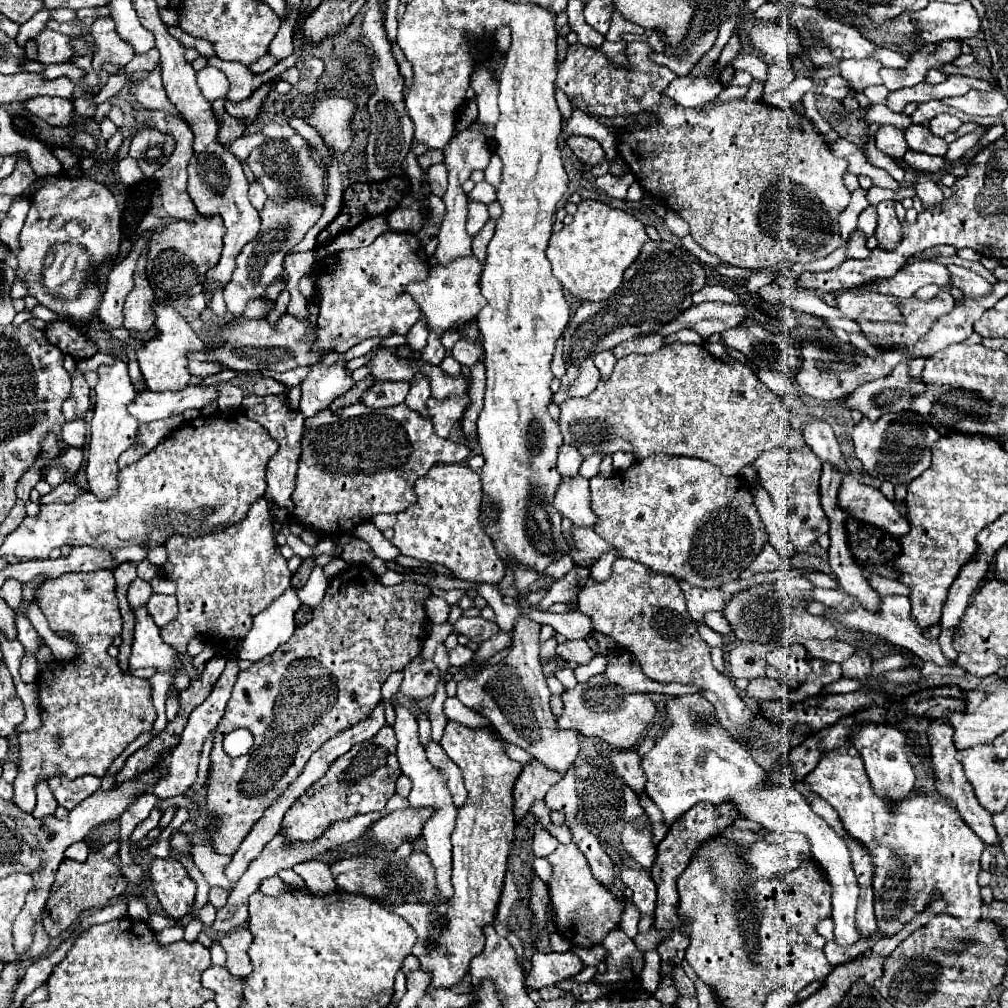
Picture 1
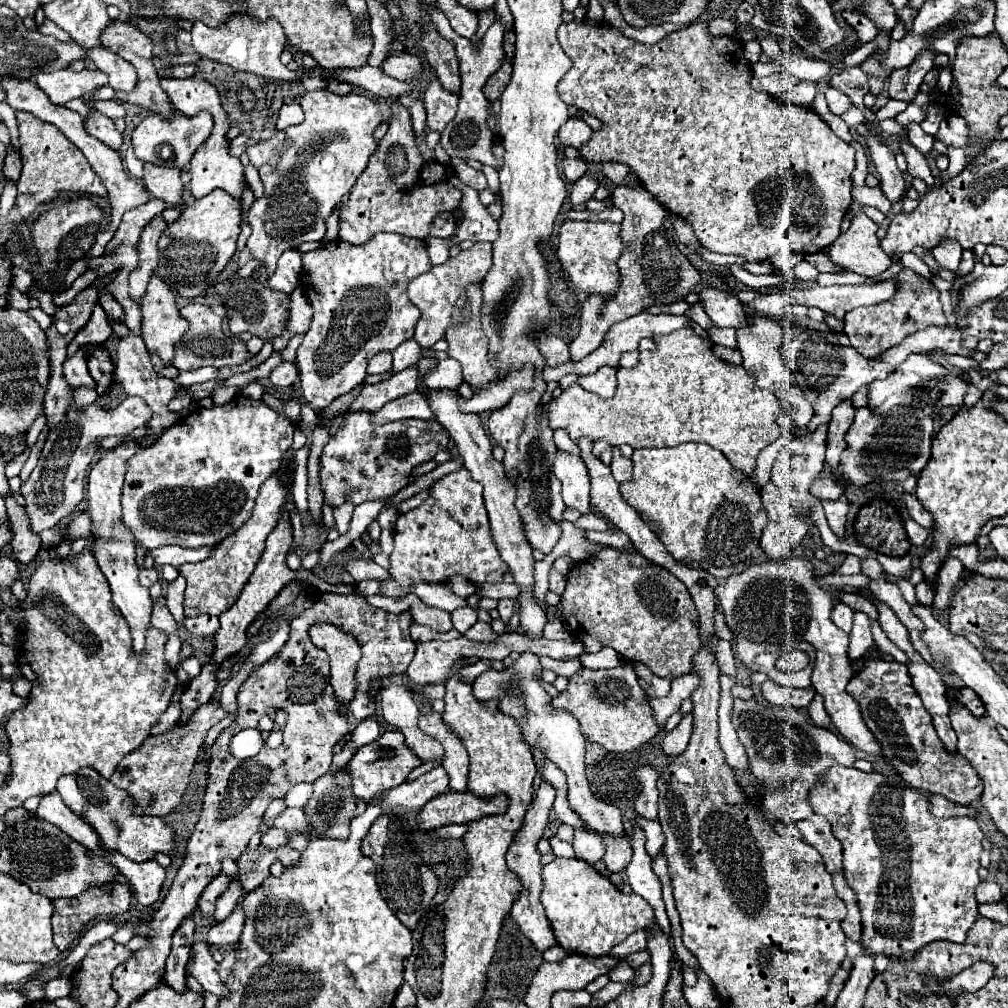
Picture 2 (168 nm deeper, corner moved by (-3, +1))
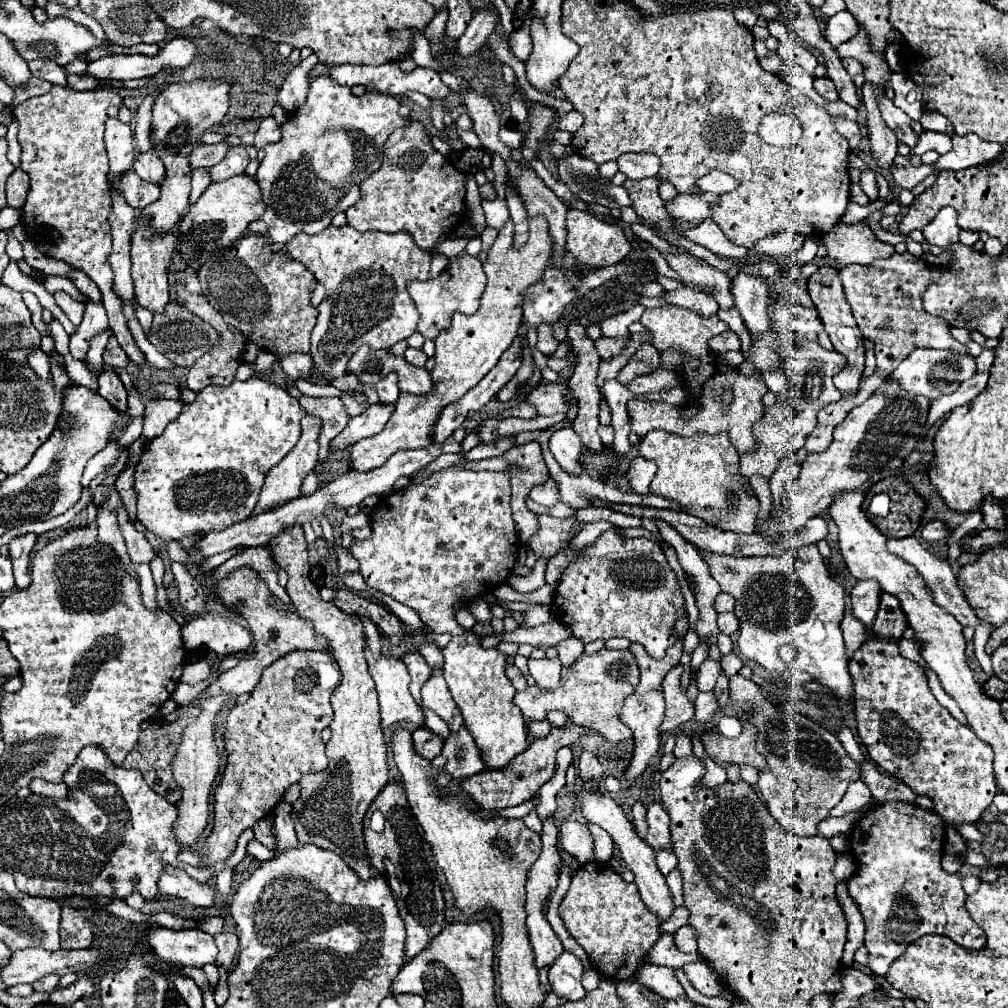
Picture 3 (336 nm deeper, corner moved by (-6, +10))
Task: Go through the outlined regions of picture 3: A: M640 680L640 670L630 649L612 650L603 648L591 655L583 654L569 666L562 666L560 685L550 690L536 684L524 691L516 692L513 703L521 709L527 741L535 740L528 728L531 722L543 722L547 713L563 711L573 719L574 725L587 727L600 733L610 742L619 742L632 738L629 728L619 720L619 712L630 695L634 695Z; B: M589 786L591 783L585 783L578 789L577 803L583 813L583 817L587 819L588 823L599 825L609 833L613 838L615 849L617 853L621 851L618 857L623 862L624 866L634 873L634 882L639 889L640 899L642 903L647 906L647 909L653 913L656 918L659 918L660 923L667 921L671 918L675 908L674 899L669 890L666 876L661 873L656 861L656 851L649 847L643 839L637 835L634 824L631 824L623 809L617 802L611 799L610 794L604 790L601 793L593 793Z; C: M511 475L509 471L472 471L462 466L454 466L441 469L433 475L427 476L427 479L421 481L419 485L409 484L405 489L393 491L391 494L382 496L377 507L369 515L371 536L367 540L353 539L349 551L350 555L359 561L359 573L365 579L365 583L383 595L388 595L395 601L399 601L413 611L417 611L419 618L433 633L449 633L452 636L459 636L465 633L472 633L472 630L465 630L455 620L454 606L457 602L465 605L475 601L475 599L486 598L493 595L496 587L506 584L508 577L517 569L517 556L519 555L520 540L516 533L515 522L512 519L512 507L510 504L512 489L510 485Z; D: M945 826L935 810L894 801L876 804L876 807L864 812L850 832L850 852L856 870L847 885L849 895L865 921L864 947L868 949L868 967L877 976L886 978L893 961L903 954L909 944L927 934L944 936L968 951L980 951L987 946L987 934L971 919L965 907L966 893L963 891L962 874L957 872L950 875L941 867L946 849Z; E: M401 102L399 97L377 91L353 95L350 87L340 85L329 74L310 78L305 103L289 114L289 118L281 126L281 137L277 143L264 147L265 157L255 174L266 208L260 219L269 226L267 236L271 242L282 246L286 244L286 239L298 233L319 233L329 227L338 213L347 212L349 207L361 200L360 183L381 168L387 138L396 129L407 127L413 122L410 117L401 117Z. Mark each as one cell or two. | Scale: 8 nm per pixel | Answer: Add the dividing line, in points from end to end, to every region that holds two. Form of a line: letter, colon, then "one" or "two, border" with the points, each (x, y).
A: one
B: one
C: one
D: one
E: one

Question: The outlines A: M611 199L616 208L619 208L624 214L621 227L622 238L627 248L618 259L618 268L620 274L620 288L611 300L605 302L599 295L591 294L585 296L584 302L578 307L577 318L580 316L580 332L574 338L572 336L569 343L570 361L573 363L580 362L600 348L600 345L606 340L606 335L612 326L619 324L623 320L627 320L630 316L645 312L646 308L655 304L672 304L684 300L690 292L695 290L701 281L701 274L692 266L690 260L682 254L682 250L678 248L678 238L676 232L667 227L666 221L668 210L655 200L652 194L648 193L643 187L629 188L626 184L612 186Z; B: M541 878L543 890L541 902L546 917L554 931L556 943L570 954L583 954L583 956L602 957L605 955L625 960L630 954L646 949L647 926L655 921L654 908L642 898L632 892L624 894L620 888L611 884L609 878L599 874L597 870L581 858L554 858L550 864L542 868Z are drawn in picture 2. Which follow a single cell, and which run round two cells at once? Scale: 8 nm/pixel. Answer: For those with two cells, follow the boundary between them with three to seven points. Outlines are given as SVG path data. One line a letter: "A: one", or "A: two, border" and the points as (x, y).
A: one
B: two, border (644, 929), (637, 929), (616, 943), (609, 950), (609, 954)

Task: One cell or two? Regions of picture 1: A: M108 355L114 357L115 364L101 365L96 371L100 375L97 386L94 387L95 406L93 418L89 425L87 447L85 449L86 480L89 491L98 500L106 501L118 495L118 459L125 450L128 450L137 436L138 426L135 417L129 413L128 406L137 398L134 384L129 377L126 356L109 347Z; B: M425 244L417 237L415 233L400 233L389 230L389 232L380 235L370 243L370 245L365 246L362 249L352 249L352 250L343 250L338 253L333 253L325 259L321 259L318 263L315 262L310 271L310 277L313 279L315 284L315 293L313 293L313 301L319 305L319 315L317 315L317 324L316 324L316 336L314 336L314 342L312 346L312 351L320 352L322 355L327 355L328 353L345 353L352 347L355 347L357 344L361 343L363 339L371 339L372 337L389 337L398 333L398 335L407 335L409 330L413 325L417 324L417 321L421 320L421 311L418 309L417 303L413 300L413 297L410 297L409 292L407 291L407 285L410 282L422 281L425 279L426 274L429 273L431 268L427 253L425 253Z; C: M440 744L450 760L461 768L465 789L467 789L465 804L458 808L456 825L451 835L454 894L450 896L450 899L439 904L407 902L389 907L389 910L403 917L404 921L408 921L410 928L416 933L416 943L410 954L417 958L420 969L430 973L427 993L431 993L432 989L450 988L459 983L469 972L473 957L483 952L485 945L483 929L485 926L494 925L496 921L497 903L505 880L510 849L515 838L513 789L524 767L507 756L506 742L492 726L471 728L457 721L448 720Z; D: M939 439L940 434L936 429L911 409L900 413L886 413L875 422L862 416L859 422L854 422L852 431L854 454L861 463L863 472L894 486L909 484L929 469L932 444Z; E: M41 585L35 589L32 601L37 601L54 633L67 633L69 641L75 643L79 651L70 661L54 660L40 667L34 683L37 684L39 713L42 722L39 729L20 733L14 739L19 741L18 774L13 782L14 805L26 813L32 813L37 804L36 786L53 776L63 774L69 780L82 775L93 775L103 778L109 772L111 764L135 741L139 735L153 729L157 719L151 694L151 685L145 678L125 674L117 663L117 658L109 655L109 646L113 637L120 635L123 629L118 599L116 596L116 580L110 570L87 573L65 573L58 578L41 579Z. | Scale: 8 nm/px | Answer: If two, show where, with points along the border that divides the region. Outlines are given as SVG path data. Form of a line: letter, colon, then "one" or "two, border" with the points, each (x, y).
A: one
B: one
C: one
D: one
E: one

